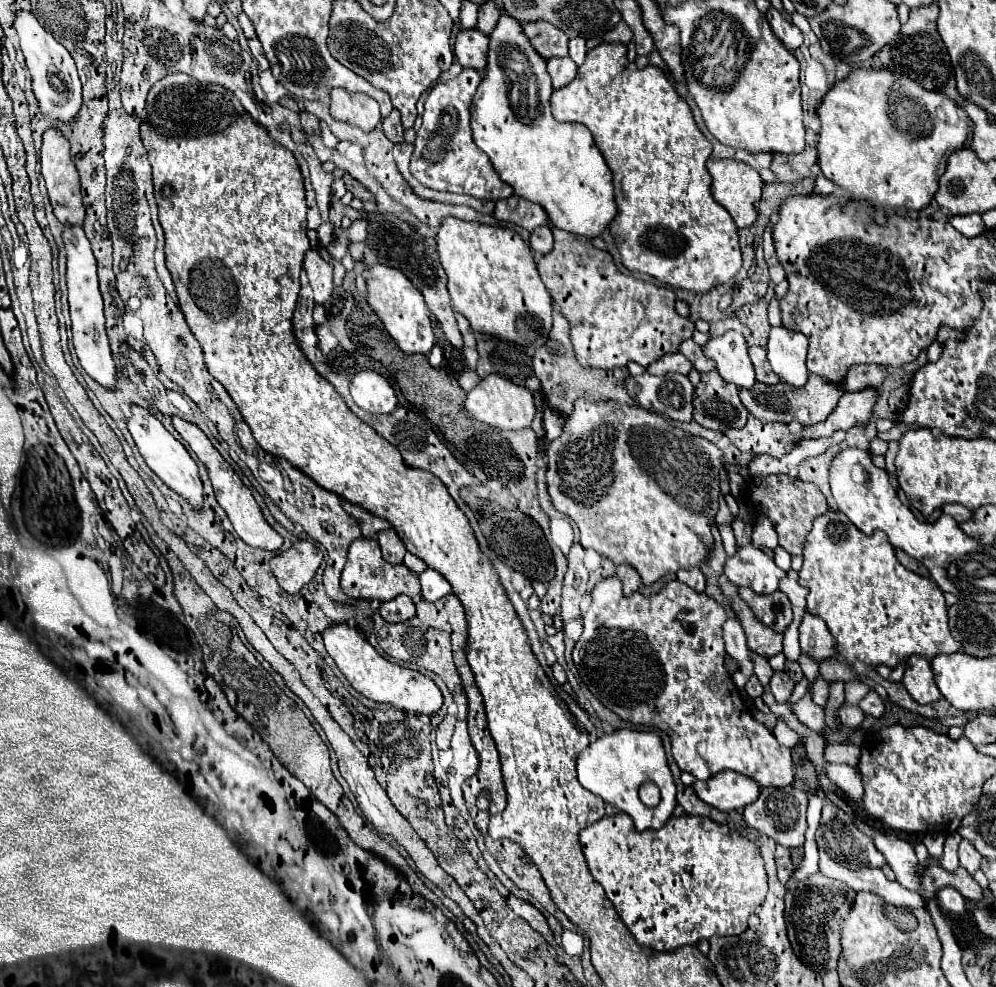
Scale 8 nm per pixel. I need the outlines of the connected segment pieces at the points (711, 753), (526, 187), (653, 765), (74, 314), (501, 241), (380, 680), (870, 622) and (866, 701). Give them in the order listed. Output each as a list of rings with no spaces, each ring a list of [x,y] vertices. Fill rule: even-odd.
[[[616,575],[598,581],[590,595],[592,603],[582,615],[584,633],[574,645],[572,657],[582,681],[602,701],[602,705],[624,721],[634,725],[652,725],[666,731],[670,735],[674,761],[682,771],[692,773],[696,779],[704,781],[718,771],[730,769],[752,777],[762,787],[784,787],[792,783],[794,773],[790,749],[780,745],[774,735],[748,713],[734,681],[724,669],[722,625],[726,621],[726,613],[720,603],[706,593],[690,589],[678,579],[664,583],[662,589],[650,597],[640,591],[626,597]]]
[[[502,15],[496,29],[490,33],[486,69],[488,71],[472,103],[472,131],[474,143],[490,157],[500,181],[512,187],[514,197],[522,197],[544,207],[550,225],[588,239],[602,235],[618,213],[612,171],[608,169],[602,153],[594,145],[590,131],[584,125],[558,123],[552,117],[548,101],[552,95],[552,81],[546,71],[546,61],[536,51],[532,51],[532,45],[524,37],[520,23],[510,15]]]
[[[618,729],[590,743],[578,757],[578,781],[606,803],[618,807],[622,813],[628,813],[638,831],[660,829],[676,807],[676,785],[668,767],[666,751],[660,735],[652,731]],[[644,781],[654,781],[660,789],[660,803],[652,809],[646,807],[638,797],[638,789]]]
[[[66,227],[62,237],[68,255],[66,281],[68,281],[68,301],[70,301],[70,317],[72,317],[72,339],[74,339],[78,361],[82,369],[104,389],[116,389],[116,363],[104,329],[104,305],[102,305],[102,295],[98,291],[96,259],[92,255],[90,241],[86,239],[82,227]]]
[[[448,217],[444,219],[436,235],[436,243],[438,243],[440,263],[448,277],[448,291],[452,305],[468,319],[472,331],[492,335],[516,343],[520,347],[534,347],[534,349],[542,347],[548,341],[548,333],[552,329],[552,299],[538,275],[538,267],[532,257],[530,245],[516,231]]]
[[[330,625],[322,635],[324,635],[324,645],[326,645],[328,655],[334,659],[334,663],[344,673],[348,683],[360,695],[374,699],[374,701],[380,701],[380,703],[390,703],[390,705],[394,705],[402,711],[424,713],[424,715],[432,715],[442,707],[444,697],[430,677],[422,675],[420,671],[406,669],[406,667],[400,667],[396,663],[386,661],[366,641],[366,637],[360,629],[354,629],[354,627],[348,627],[348,625]]]
[[[826,511],[814,519],[812,531],[804,543],[800,569],[800,585],[808,587],[808,611],[826,621],[832,637],[838,641],[838,651],[848,663],[862,661],[870,667],[896,667],[898,661],[910,655],[924,655],[928,659],[940,653],[960,651],[960,643],[950,635],[944,593],[930,577],[920,577],[902,567],[882,531],[864,535],[842,511]]]
[[[870,689],[864,699],[860,699],[858,707],[860,707],[866,715],[872,715],[872,717],[882,717],[882,715],[884,715],[884,701],[880,699],[880,695],[878,695],[874,689]]]

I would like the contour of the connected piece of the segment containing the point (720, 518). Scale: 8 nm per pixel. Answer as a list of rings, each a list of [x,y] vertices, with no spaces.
[[[723,496],[720,497],[719,510],[718,510],[716,518],[715,518],[716,524],[718,526],[724,524],[724,523],[731,524],[733,520],[734,520],[734,518],[728,508],[728,506],[726,505],[724,497]]]

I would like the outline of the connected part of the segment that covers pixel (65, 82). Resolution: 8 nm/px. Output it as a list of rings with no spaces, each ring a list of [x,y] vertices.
[[[28,11],[16,13],[16,31],[20,37],[20,47],[26,57],[26,67],[32,75],[32,91],[38,99],[40,111],[44,117],[52,117],[56,121],[70,123],[76,119],[80,105],[82,105],[82,85],[78,83],[78,71],[72,55],[66,51],[62,43],[58,43],[40,23],[38,19]]]

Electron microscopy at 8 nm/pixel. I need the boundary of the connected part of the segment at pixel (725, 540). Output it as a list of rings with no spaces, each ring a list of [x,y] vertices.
[[[724,525],[720,527],[720,535],[722,535],[722,545],[724,545],[724,551],[726,555],[734,555],[736,553],[736,537],[734,537],[734,531],[730,525]]]

